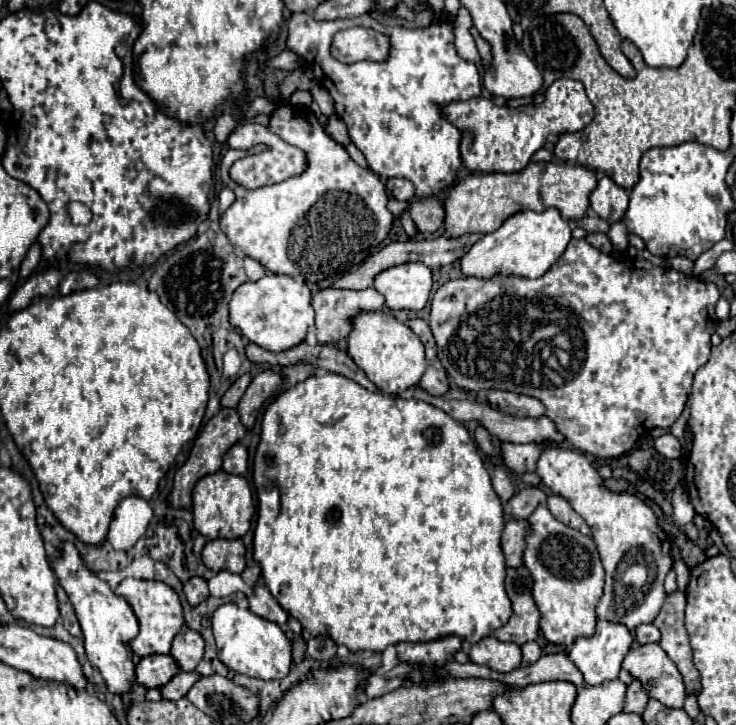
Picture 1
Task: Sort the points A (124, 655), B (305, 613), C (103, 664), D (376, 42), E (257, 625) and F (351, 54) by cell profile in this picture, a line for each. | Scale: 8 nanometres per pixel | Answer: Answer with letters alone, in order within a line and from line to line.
A C
B
D F
E

